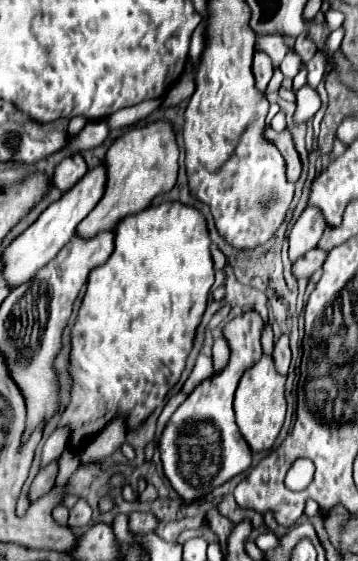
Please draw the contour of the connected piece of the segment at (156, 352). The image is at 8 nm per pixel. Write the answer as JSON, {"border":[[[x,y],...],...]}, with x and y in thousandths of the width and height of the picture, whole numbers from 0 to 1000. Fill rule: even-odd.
{"border":[[[464,358],[441,369],[358,383],[324,401],[318,447],[291,472],[251,483],[240,526],[201,586],[196,661],[207,693],[168,761],[201,761],[196,786],[207,793],[279,772],[330,740],[352,740],[358,761],[380,761],[458,715],[475,690],[503,676],[592,504],[587,422],[575,390],[553,373],[497,358]]]}

